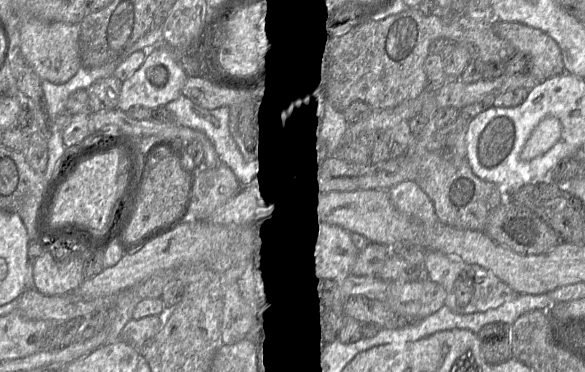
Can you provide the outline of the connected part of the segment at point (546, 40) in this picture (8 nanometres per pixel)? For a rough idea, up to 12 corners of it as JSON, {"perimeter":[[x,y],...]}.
{"perimeter":[[522,23],[492,29],[531,59],[537,82],[565,73],[559,46]]}

